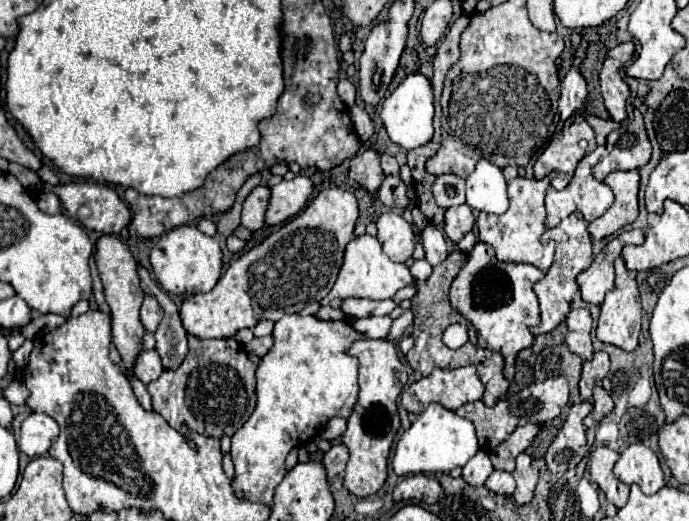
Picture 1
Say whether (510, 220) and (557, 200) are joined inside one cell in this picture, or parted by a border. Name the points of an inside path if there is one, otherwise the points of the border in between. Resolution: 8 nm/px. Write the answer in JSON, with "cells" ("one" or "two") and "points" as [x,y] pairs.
{"cells":"two","points":[[546,228],[546,207],[544,204],[544,200],[546,197],[546,192],[549,190],[549,187],[551,186]]}

